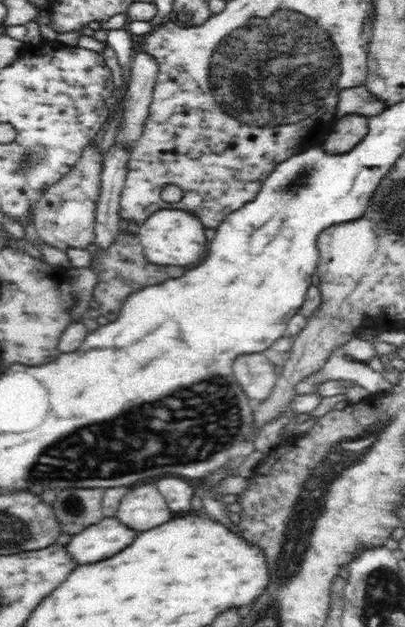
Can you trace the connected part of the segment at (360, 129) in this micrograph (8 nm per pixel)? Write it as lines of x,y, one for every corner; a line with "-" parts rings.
349,113
338,121
337,129
325,139
322,146
326,154
340,156
350,153
368,133
369,119
363,116
356,116
356,113

